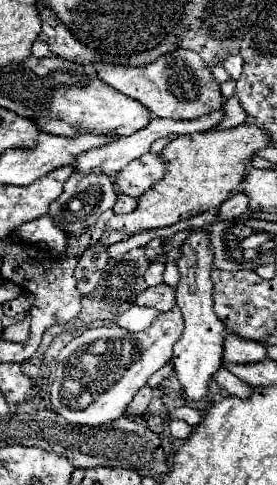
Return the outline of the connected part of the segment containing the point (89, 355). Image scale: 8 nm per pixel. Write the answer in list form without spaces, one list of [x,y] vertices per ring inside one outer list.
[[[177,305],[171,311],[161,313],[145,331],[139,331],[139,333],[131,333],[115,325],[87,329],[85,333],[75,337],[71,343],[67,343],[59,353],[55,381],[51,387],[51,403],[53,403],[51,409],[57,411],[61,417],[65,417],[67,423],[73,423],[73,425],[91,425],[91,427],[109,425],[111,421],[123,415],[125,407],[131,403],[137,391],[149,381],[149,377],[157,369],[161,369],[165,363],[171,361],[173,345],[179,341],[181,331],[183,331],[183,317]]]

